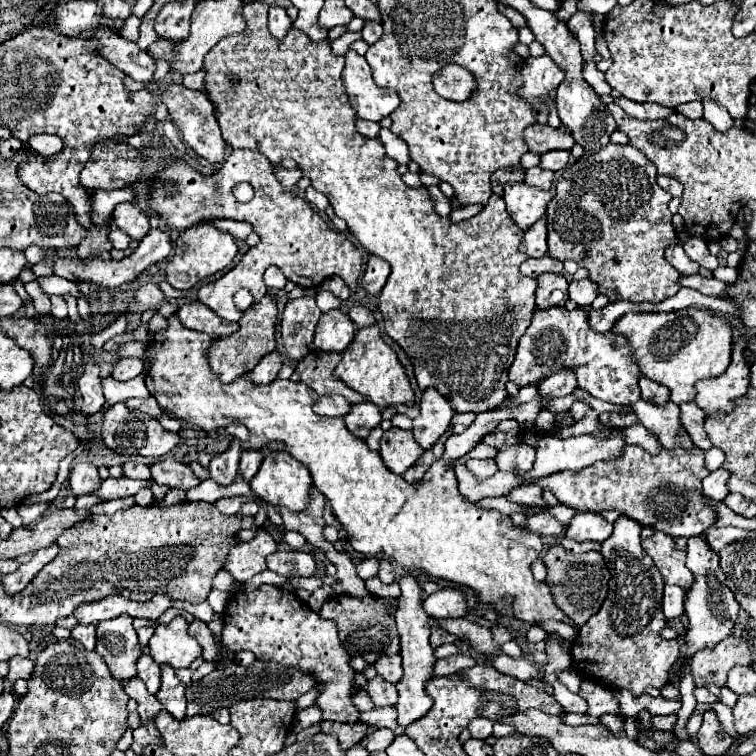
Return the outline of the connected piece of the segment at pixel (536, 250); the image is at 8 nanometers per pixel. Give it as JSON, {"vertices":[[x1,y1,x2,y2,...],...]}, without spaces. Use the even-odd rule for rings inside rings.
{"vertices":[[545,217,537,221,529,231,525,231,523,241,519,245,521,253,529,257,545,257,547,255,547,221]]}

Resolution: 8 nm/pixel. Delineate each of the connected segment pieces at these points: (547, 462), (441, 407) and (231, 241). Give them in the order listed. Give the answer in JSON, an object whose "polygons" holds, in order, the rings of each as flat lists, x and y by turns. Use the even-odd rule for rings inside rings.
{"polygons":[[[619,431,611,437,605,437,605,439,599,439,595,435,575,435,575,437,567,437,567,439,559,439,555,435,545,435,537,443,537,459,535,459,533,471,527,473,525,477,537,479,537,477,547,477,547,475,553,475,553,473,559,473,565,469,579,471,581,467,589,467,591,463,595,463,599,459,609,459,609,461,619,459,619,457,623,457,625,445,627,443,625,443,623,431]],[[425,389,421,397,421,415,413,419,413,433,423,449,429,449,449,429,453,409,449,397,441,397,437,389]],[[209,223,193,225,193,227,185,229,175,241,175,253,167,265,167,281,175,289,189,289,195,285,195,281,201,281,201,279,225,269,233,261,237,249,239,249,237,239,231,233,221,231]]]}

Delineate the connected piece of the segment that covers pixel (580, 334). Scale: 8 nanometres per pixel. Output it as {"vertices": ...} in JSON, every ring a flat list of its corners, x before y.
{"vertices":[[565,307,537,309,527,333,519,339,517,355,509,367,509,381,523,387,543,381,553,369,569,365,577,369,577,385,589,391,593,397,617,405,633,405,639,397,639,367,629,357,629,345,625,337,613,337,613,333,597,335,587,325,583,309,567,311]]}

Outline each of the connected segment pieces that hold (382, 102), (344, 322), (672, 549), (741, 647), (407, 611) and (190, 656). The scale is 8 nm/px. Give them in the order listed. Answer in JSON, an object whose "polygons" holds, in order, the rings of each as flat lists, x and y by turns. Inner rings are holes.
{"polygons":[[[347,51,343,69,343,87,349,97,349,105,359,119,381,121,399,107,399,97,391,89,379,87,371,77,371,67,365,57,355,51]],[[343,309,321,313,321,319,315,329,313,345,319,351,337,351,343,353,357,333,357,325,349,319]],[[655,531,651,537,643,539,643,549,655,561,667,585,679,585,689,591,693,585,693,573,685,567,685,551,681,551,675,539,663,531]],[[727,637,713,649,705,647,691,657,691,671,695,687,725,687,729,669,737,665,751,665,751,651,739,637]],[[407,573,399,581,399,585,401,585,401,597,399,597,399,609,395,613,395,621,397,621,397,631,399,631,399,637,401,637,403,677,401,677,401,681,397,681,397,689,399,689,397,725,407,727,409,723,423,717,433,705,433,701,425,693,425,685,431,677,431,671,433,671,433,665,435,665,435,655,433,655,433,649,429,645,429,633,431,633,427,629,427,619,429,617,421,609,421,587,419,587,419,583]],[[177,615,171,623,157,625,155,635,149,641,151,657,157,663,171,665,173,669,189,667,201,655,201,645,189,635,187,627,189,623,181,615]]]}

